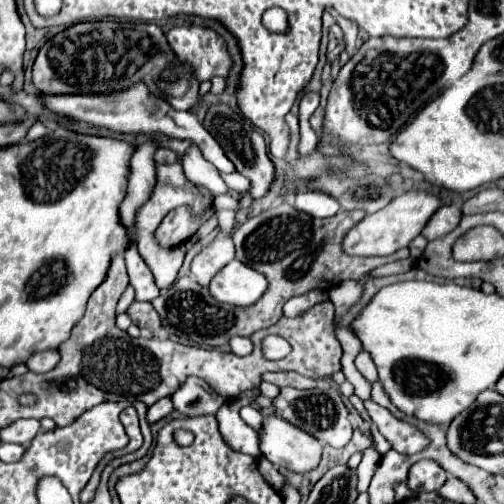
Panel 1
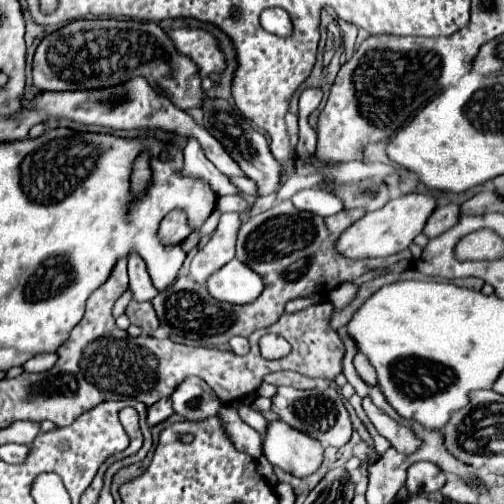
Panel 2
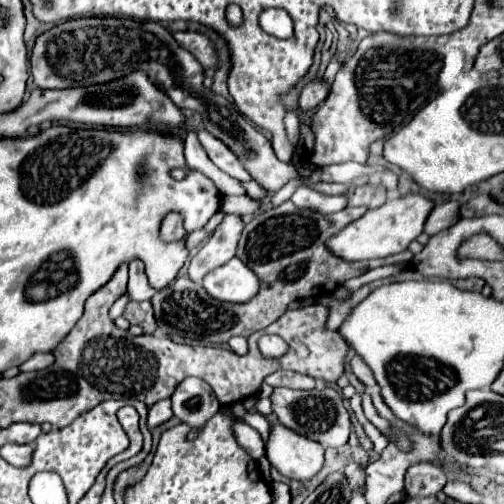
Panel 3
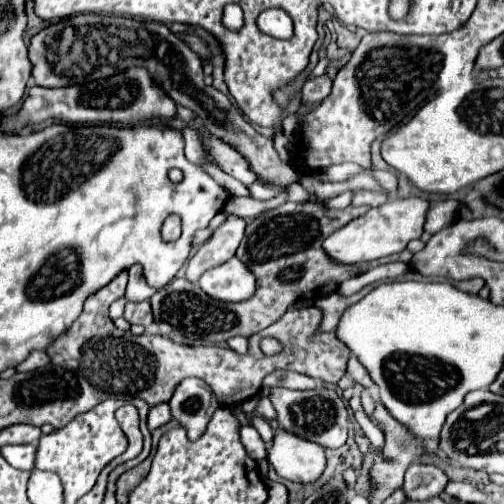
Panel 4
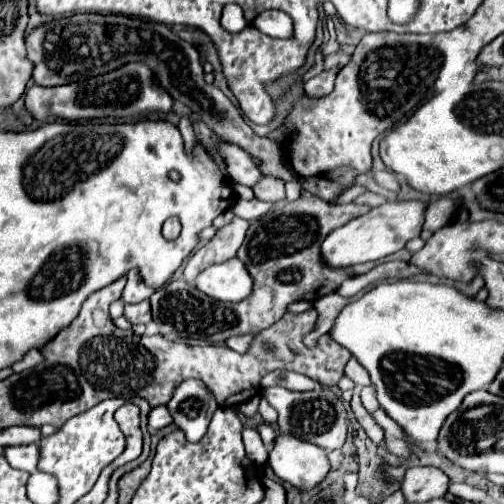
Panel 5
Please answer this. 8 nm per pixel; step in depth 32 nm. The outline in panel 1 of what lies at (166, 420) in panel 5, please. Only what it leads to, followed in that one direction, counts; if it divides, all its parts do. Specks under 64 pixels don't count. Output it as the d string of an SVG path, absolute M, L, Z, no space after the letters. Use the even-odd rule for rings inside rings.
M170 398L158 400L156 404L152 404L152 406L148 408L148 422L154 424L154 422L166 418L166 416L172 412L172 408L174 408L174 406L172 406L172 400L170 400Z

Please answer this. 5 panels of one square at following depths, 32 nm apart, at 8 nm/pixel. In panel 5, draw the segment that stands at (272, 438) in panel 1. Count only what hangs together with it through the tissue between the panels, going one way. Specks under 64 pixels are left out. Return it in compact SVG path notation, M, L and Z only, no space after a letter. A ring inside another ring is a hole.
M284 434L276 436L268 454L268 464L278 478L300 490L312 490L318 486L330 468L324 448Z

